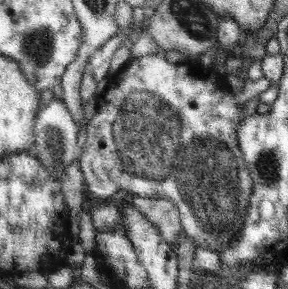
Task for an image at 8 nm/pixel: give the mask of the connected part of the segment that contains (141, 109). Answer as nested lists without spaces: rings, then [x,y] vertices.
[[[159,48],[158,51],[150,53],[150,55],[144,55],[144,57],[138,57],[132,59],[125,69],[118,72],[114,76],[114,84],[110,85],[110,91],[105,91],[102,95],[102,101],[100,107],[97,107],[96,114],[88,122],[86,127],[86,142],[80,149],[81,155],[77,158],[80,162],[80,169],[86,183],[86,189],[93,193],[98,199],[108,199],[114,195],[120,189],[126,189],[126,191],[133,193],[134,195],[169,199],[176,205],[180,212],[181,229],[186,231],[188,237],[192,237],[195,241],[196,247],[202,245],[214,250],[218,255],[226,247],[229,246],[240,233],[243,219],[246,215],[246,210],[249,204],[249,195],[252,191],[253,181],[244,166],[244,157],[238,147],[237,140],[237,125],[239,124],[242,113],[240,107],[244,107],[245,103],[250,101],[253,97],[264,93],[270,87],[270,81],[268,78],[260,78],[259,80],[251,80],[244,76],[244,87],[239,93],[232,93],[231,89],[222,81],[222,77],[214,74],[214,71],[210,68],[200,67],[196,63],[188,60],[188,64],[183,63],[171,64],[166,61],[164,57],[165,51]]]

